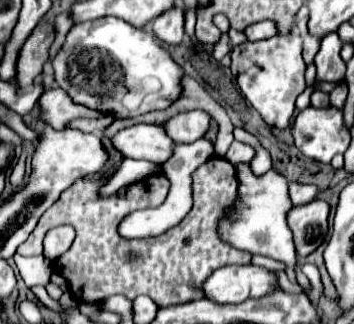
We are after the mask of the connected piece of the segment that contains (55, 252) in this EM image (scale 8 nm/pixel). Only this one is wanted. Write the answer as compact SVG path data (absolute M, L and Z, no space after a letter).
M63 225L63 227L55 227L45 235L43 241L43 255L51 261L57 261L73 243L75 239L75 229L71 225Z

